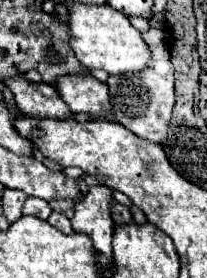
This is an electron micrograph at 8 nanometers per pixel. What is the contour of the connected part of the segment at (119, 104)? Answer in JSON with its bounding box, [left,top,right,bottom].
[107,26,175,144]

